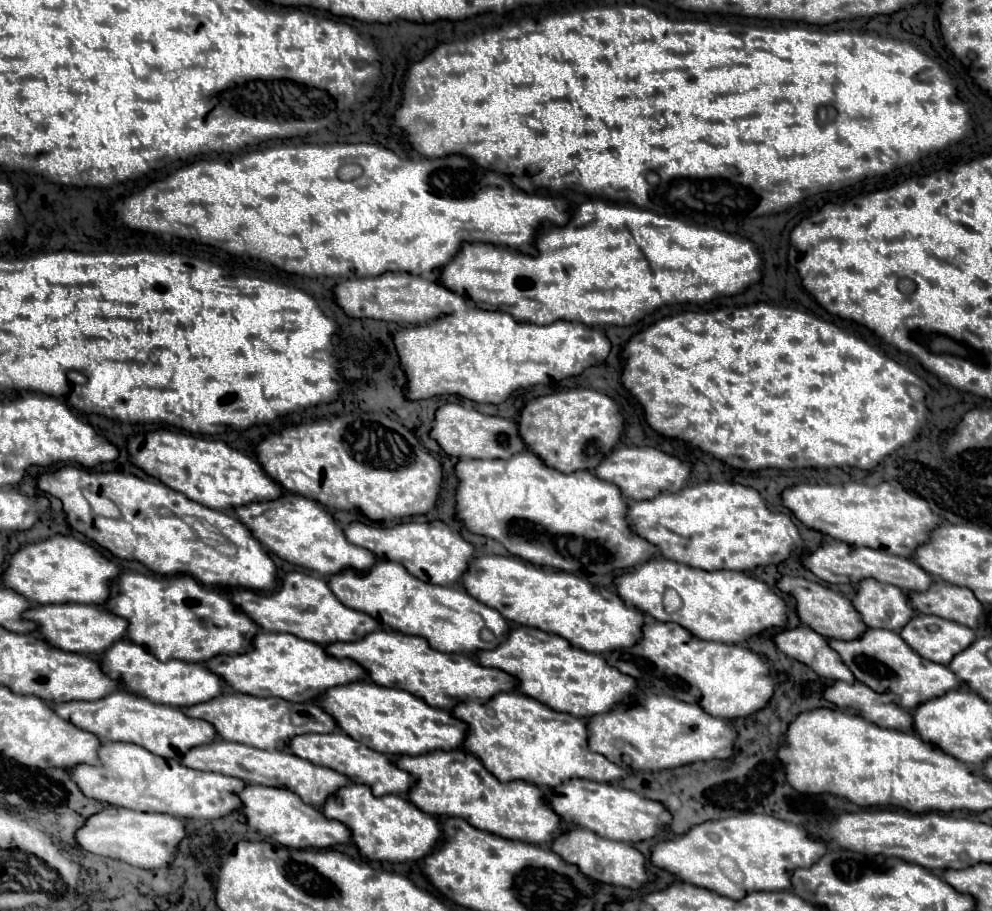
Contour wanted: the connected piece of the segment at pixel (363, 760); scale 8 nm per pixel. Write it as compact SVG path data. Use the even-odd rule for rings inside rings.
M336 730L332 734L302 734L302 736L294 736L294 738L288 740L286 746L298 758L304 758L304 760L308 760L308 762L312 762L316 766L332 768L332 770L344 774L354 784L370 786L376 796L406 794L408 788L414 784L414 778L408 772L396 768L386 754L370 750L366 744L352 740L350 736L346 736L340 730Z

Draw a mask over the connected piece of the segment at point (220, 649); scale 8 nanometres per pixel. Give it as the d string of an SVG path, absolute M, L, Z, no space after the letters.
M122 572L118 586L114 586L114 598L104 608L122 614L122 618L130 618L130 634L126 638L148 648L162 662L206 662L216 654L240 654L250 648L250 640L258 632L258 626L246 614L238 612L226 596L184 574L148 576Z

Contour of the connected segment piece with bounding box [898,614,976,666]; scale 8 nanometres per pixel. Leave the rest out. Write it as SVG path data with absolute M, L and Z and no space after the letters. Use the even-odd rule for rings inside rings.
M916 614L914 618L910 618L910 622L898 634L916 654L944 666L952 660L954 654L962 652L976 638L976 632L968 626L924 614ZM930 624L940 626L940 630L928 632L926 628Z

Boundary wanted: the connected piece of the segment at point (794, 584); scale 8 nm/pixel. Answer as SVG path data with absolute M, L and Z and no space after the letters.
M782 576L778 582L776 582L776 588L780 592L786 592L790 594L794 600L796 600L796 614L800 618L802 624L806 624L808 628L812 628L814 632L822 634L824 638L840 638L840 640L854 640L858 638L866 626L864 622L860 620L858 612L852 608L850 600L818 582L810 582L806 578L794 578L794 576Z

